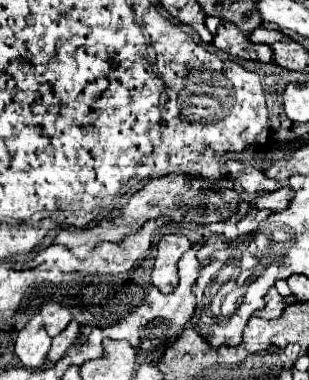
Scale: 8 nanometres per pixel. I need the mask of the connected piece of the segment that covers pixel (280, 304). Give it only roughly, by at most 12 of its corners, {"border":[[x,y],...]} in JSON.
{"border":[[270,289],[266,295],[266,307],[256,311],[256,317],[276,319],[286,307],[284,297]]}

